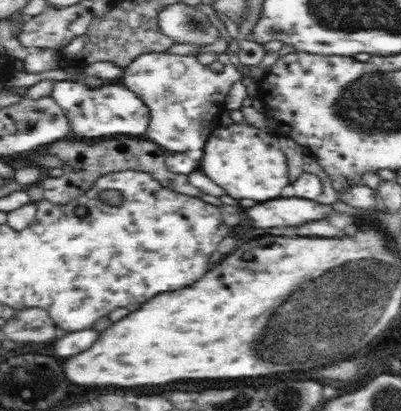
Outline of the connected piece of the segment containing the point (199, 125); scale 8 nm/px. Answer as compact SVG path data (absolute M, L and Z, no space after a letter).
M145 50L123 67L119 82L134 91L150 111L144 137L166 151L172 151L172 154L200 151L212 129L218 127L218 115L222 114L222 107L226 107L226 97L241 77L240 71L232 63L223 68L224 71L216 72L201 62L197 55Z

